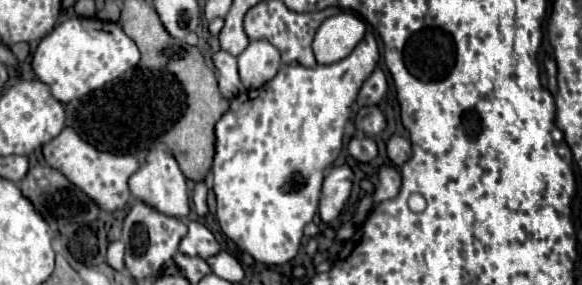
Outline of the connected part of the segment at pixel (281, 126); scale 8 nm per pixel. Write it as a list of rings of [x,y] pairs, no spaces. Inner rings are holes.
[[[366,32],[362,42],[350,56],[328,66],[294,66],[286,64],[274,80],[258,90],[244,90],[232,102],[226,116],[216,124],[216,156],[212,166],[214,192],[218,200],[216,218],[222,232],[246,250],[256,262],[270,267],[290,262],[300,248],[304,226],[314,218],[318,194],[326,168],[342,150],[344,126],[350,120],[356,96],[364,80],[376,68],[380,58],[378,44],[372,32]]]

